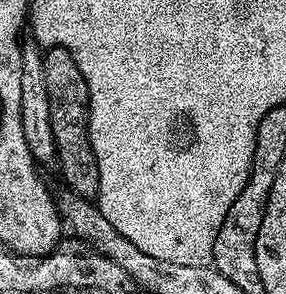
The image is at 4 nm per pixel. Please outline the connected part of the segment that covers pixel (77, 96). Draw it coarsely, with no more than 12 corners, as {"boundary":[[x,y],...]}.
{"boundary":[[65,47],[41,56],[56,166],[96,200],[87,81]]}

